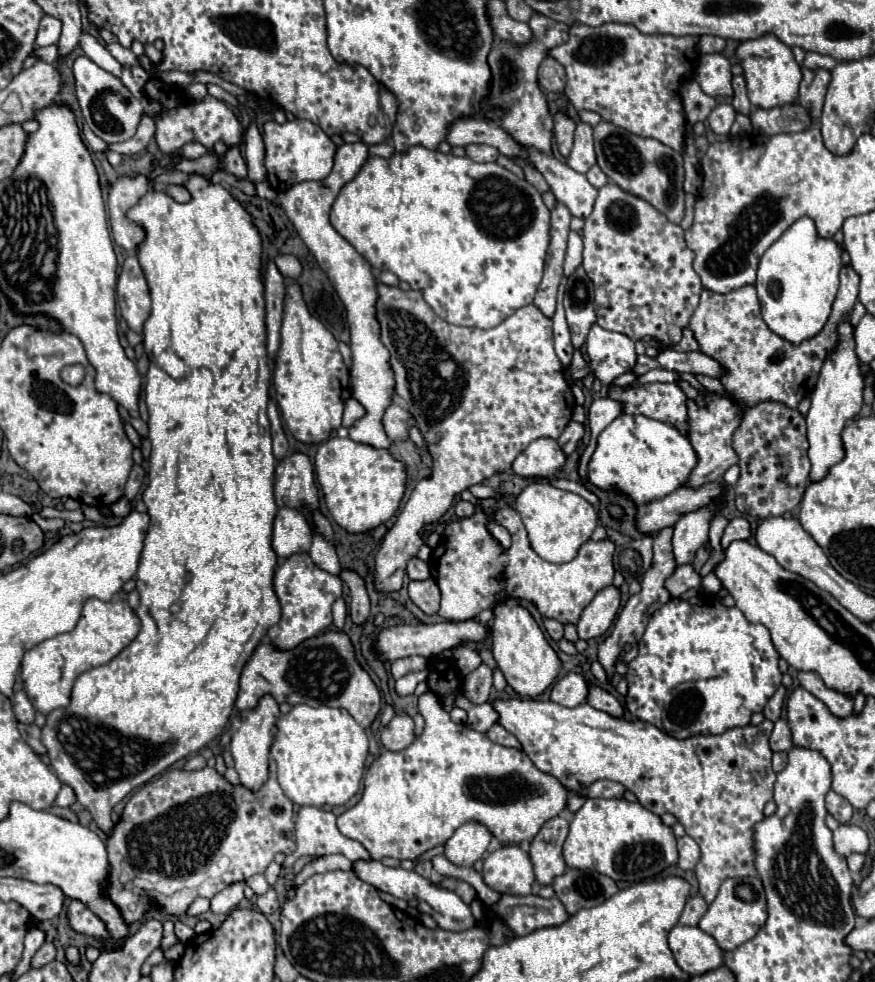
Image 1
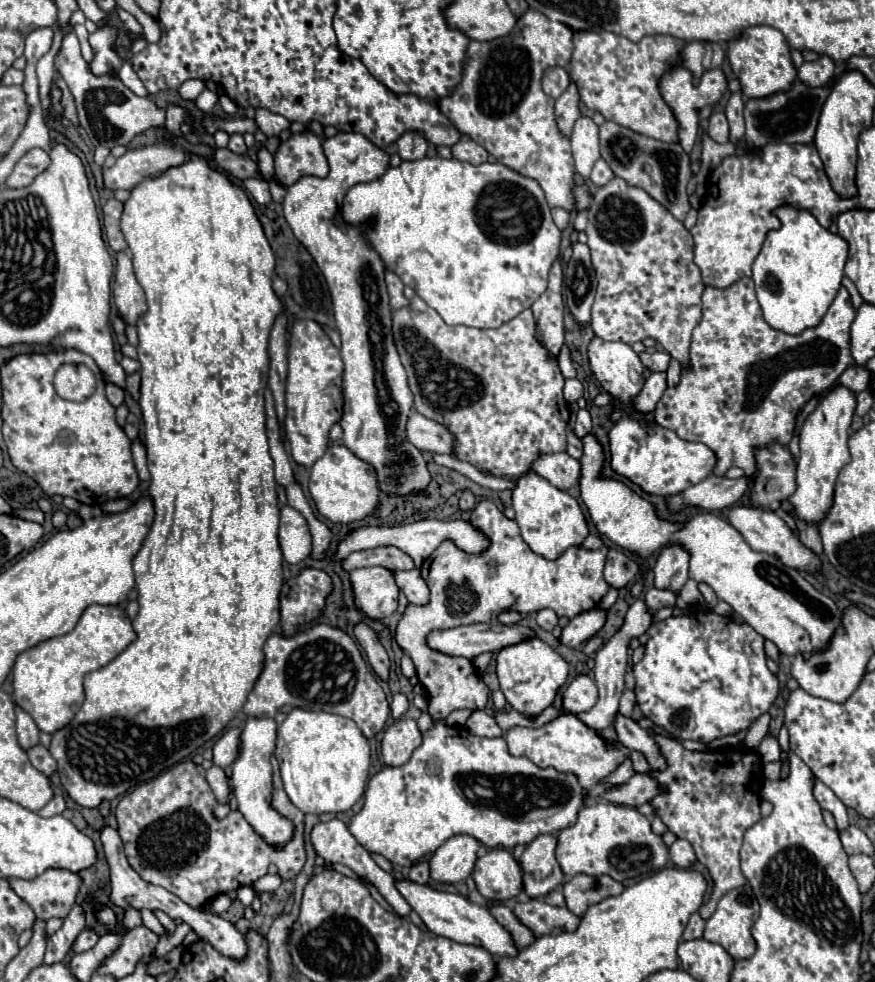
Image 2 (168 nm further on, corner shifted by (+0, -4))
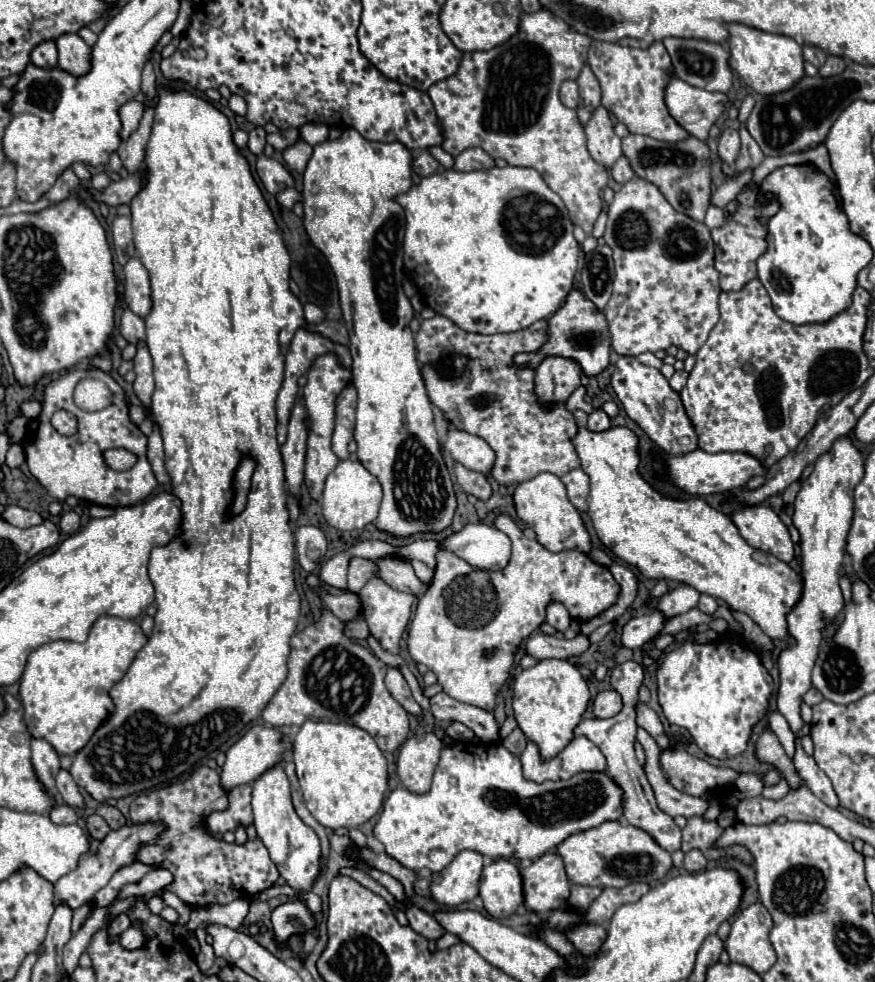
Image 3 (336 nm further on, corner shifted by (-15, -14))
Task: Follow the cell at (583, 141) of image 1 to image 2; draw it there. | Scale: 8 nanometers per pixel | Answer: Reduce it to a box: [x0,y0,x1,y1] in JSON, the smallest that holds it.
[570,117,600,179]

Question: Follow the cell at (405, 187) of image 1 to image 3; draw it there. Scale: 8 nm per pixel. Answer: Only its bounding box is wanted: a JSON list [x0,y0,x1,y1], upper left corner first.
[397,167,579,335]

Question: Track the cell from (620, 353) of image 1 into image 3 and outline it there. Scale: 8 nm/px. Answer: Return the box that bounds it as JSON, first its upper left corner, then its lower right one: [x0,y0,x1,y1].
[611,357,697,455]

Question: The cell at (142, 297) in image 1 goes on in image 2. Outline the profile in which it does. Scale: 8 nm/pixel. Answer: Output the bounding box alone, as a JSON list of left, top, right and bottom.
[114,253,146,325]

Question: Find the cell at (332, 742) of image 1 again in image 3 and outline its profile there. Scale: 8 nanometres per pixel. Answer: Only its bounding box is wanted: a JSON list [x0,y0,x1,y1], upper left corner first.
[293,719,389,827]

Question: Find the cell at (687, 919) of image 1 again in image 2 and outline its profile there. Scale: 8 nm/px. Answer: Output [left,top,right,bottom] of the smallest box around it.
[684,913,704,939]

